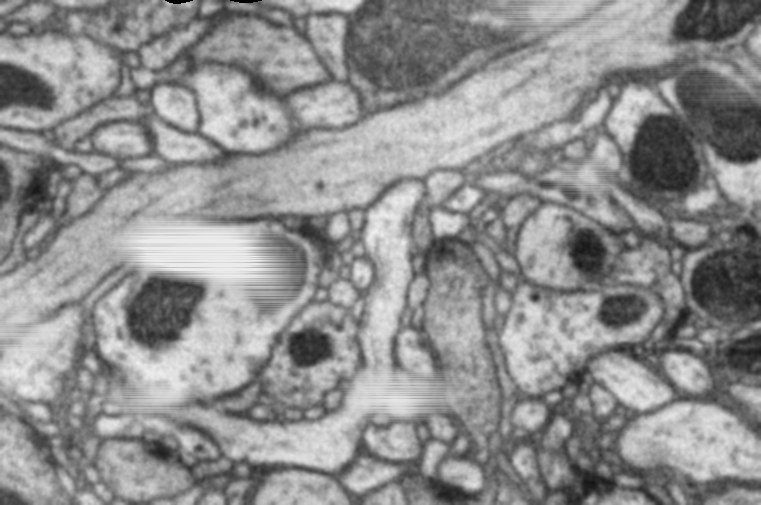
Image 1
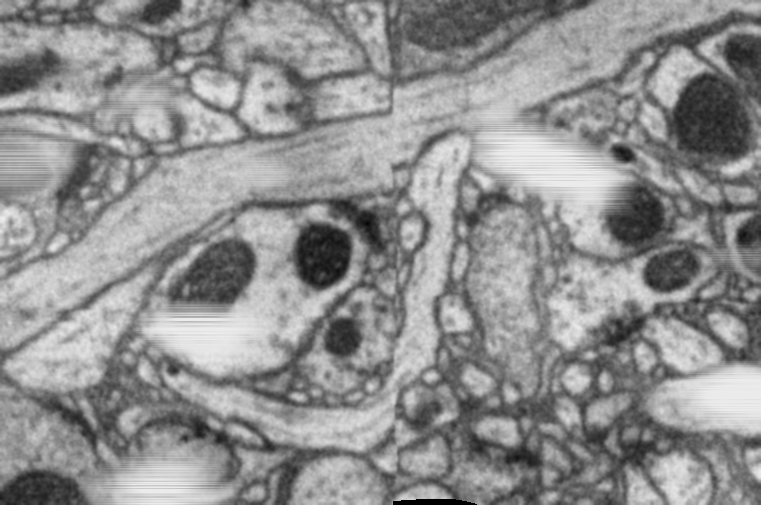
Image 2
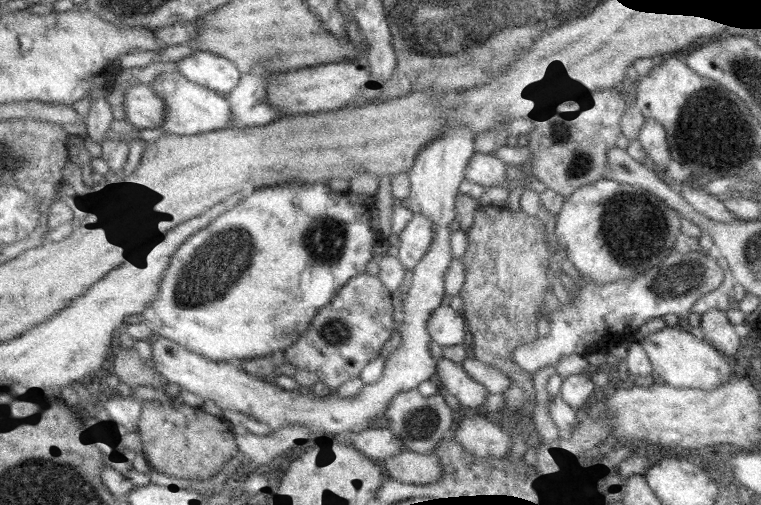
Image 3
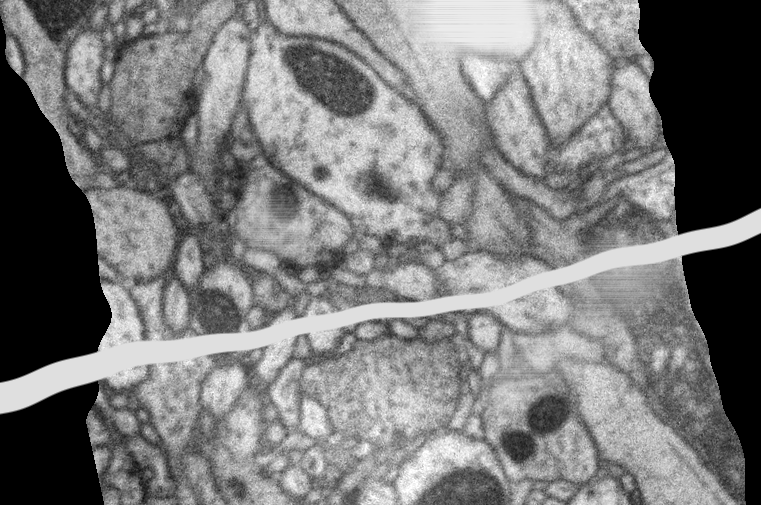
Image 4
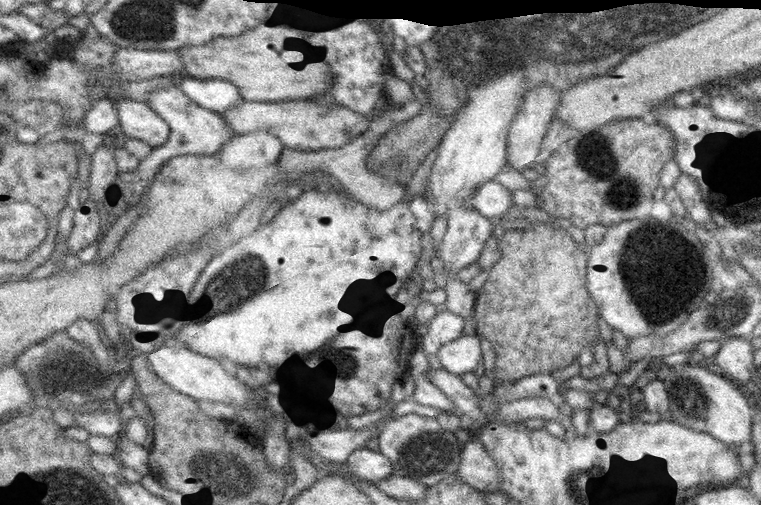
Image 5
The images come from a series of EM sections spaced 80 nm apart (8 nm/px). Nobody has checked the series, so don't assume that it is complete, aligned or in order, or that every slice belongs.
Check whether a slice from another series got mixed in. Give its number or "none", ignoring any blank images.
none

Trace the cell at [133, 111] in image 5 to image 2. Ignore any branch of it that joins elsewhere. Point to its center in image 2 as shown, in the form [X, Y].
[153, 122]

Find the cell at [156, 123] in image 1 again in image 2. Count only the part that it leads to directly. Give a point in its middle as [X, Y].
[201, 125]

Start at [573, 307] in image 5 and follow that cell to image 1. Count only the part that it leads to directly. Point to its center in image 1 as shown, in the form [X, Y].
[453, 318]

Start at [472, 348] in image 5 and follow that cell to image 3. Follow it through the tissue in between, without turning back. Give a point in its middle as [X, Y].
[446, 327]

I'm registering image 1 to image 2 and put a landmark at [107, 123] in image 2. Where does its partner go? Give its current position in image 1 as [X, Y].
[63, 138]

